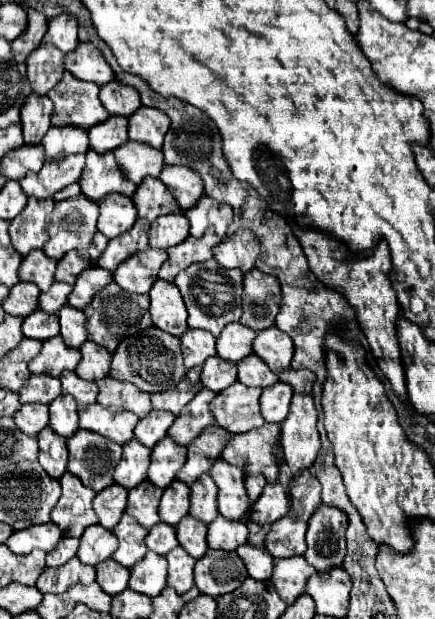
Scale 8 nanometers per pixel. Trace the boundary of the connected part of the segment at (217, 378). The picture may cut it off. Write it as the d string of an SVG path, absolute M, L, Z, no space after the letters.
M210 357L202 367L202 385L214 393L236 383L236 365L232 361L224 361L222 357Z

